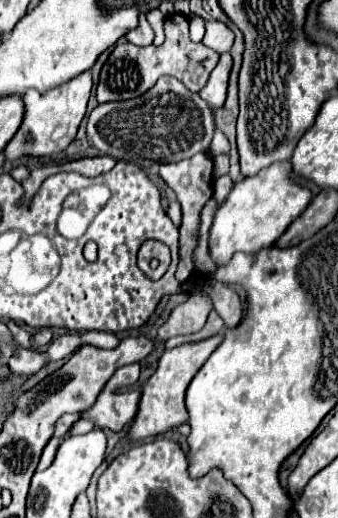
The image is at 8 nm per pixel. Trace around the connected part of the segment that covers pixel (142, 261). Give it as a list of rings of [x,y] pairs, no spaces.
[[[150,239],[141,245],[137,253],[137,265],[139,269],[151,280],[154,280],[155,276],[154,269],[150,267],[150,261],[154,258],[154,248],[158,248],[158,241]]]

